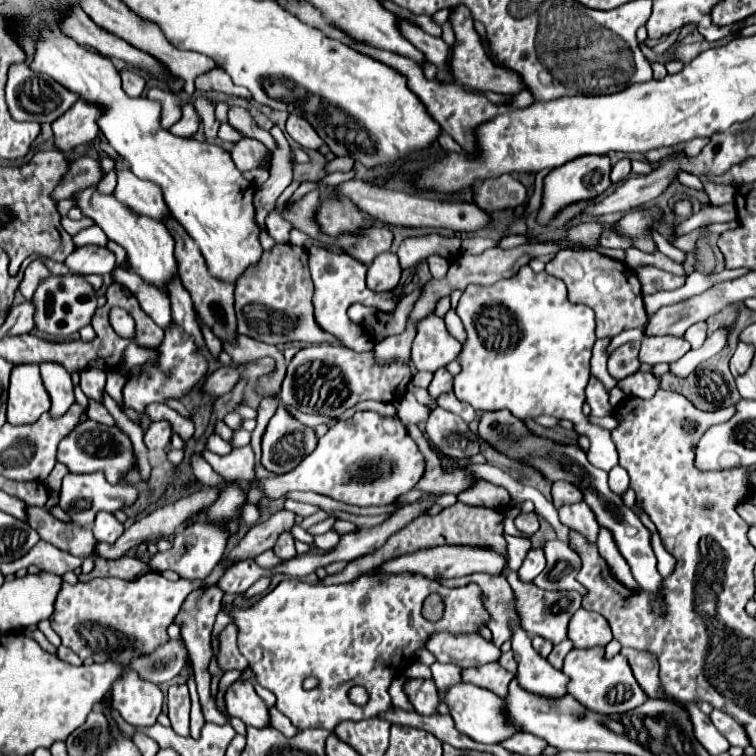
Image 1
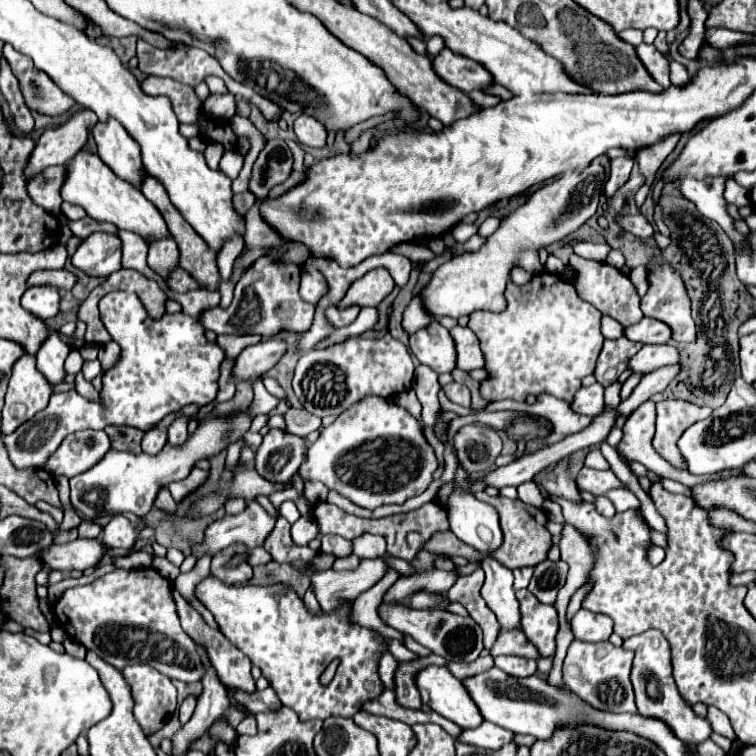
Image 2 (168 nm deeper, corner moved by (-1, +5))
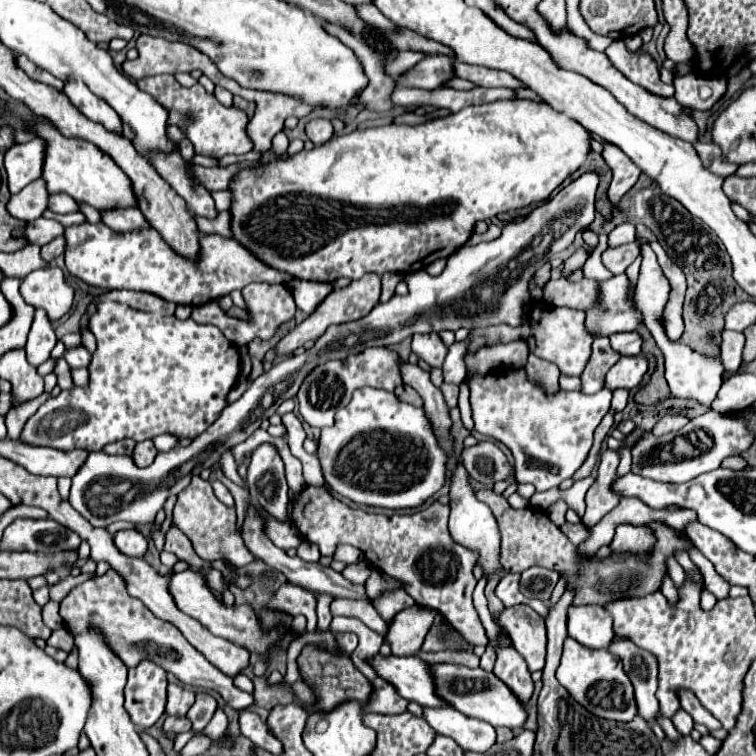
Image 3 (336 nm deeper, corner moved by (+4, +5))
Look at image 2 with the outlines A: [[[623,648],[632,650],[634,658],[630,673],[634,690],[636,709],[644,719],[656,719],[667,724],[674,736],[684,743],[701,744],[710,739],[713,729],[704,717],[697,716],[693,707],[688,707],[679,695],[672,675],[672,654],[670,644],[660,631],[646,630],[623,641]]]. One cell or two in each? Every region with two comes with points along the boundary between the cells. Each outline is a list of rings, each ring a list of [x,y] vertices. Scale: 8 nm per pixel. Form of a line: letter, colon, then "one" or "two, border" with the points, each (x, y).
A: one

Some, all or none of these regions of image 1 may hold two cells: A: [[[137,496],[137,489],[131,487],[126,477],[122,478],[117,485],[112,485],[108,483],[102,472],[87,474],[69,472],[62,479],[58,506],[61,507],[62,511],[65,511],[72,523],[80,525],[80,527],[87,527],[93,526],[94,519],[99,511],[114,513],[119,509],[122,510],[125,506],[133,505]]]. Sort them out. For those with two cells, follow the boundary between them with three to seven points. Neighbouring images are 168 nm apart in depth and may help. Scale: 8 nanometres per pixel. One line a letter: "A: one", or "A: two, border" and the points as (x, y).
A: one

